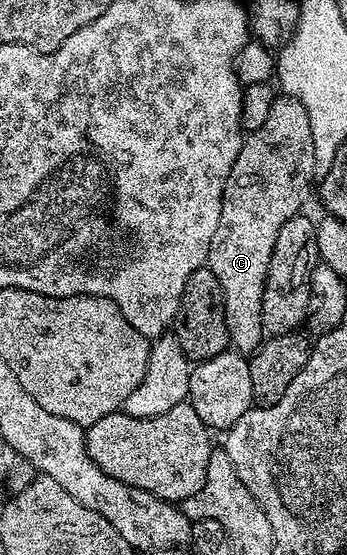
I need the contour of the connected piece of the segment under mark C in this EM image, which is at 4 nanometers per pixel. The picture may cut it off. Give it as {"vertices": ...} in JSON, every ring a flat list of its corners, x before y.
{"vertices":[[274,99,266,120,256,125,250,136,248,133,244,137,237,161,233,163,229,179,225,181,219,226,215,230,215,238,209,247,207,266,213,271,215,278,219,278,221,292,225,295,229,342,242,354,256,352,263,343,266,330,261,321,261,303,277,235,291,217,302,211,301,199,305,196,305,187,312,182,313,176,315,180,317,163,313,153,311,122,307,118,307,110,298,100,284,99]]}

